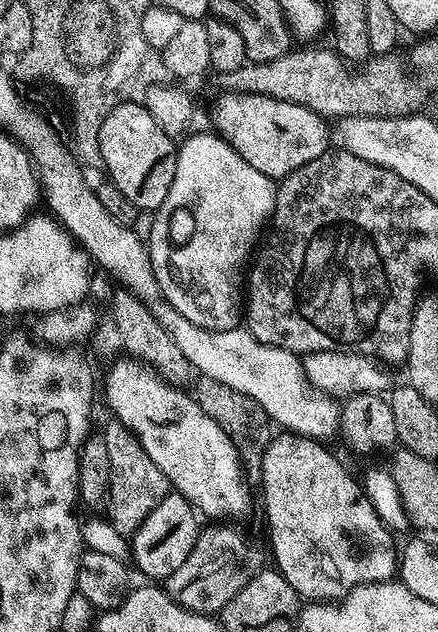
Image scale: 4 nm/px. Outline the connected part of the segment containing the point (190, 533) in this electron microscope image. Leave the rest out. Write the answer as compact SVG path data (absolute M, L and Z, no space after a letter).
M170 492L159 501L138 530L131 535L132 565L137 565L149 580L156 579L153 578L156 574L167 576L175 572L175 568L179 568L179 564L183 564L183 560L187 560L187 556L191 556L195 548L195 540L199 533L197 518L199 519L198 511L194 510L193 505L182 494Z

